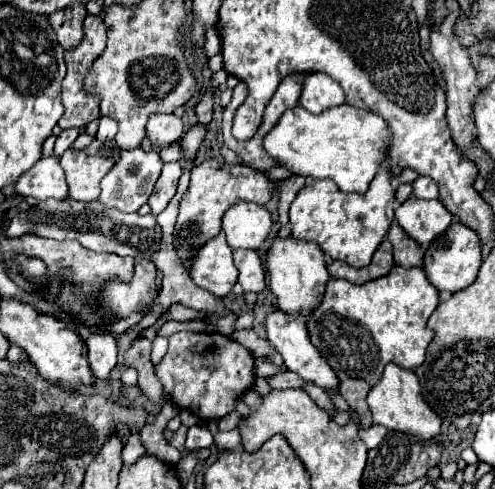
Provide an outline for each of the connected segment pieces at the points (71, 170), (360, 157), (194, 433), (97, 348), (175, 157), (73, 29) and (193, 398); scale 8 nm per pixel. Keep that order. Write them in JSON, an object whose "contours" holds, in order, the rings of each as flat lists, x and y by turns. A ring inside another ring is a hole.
{"contours":[[[94,139,84,151,68,149,60,157,66,173,70,197,76,201,96,201,100,195,100,181,120,159,120,147,114,141]],[[298,105,294,109,288,109,280,117,278,125,266,135,264,149,294,175,332,179,344,193,364,193,380,167,386,167,394,177,402,173,400,165,392,165,388,161,386,147,390,143,390,137,392,131,376,113,352,105,340,105,328,109,326,113,314,115]],[[190,427,188,429,188,439,186,439,186,449,190,451,198,451,198,449,208,449,214,443,212,433,206,427]],[[90,335,86,339,86,347,92,375,96,379,108,379,110,371,116,367,116,339,112,335]],[[180,138,176,143,172,143,172,145,169,145,167,147,173,147,173,148,163,148,160,152,161,159,163,163,170,163,170,162,176,162,180,160,181,158,181,150,180,150,180,141,182,138]],[[70,5,70,9,62,9,48,15,48,21,56,29,58,41,64,49,74,49,76,45,80,45,82,21,86,15,88,13,84,5]],[[180,331,170,337,168,353,160,361,160,365,156,365,156,375,162,381,164,391,170,395,172,403,176,403,180,409,188,409,200,419,220,419,234,409,234,405,240,401,240,395,254,383,254,357,240,343,220,333,208,335,208,333]]]}

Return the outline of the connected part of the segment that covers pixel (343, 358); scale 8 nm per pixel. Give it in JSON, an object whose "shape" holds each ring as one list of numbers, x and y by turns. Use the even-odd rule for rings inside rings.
{"shape":[[396,265,390,275,380,277,376,281,368,281,364,285,354,285,344,279,330,279,322,303,308,319,308,333,312,343,318,347,322,357,330,363,330,367,338,373,340,379,356,377,374,385,376,381,380,381,386,363,396,363,398,367,410,371,422,365,422,361,426,359,428,343,434,339,434,331,428,329,426,323,438,303,438,291,426,279,424,269,404,269]]}

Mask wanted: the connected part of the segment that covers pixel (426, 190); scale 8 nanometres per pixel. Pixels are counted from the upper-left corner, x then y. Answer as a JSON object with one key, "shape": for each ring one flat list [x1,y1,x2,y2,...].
{"shape":[[418,177,414,183,412,183,412,187,414,187,414,197,420,197,420,199,438,199,438,185,436,185,436,181,432,181,430,177]]}

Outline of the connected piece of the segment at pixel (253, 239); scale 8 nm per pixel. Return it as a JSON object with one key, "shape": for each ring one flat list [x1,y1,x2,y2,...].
{"shape":[[240,203,226,211,222,229,232,249,258,251,272,231,272,217,262,205]]}

